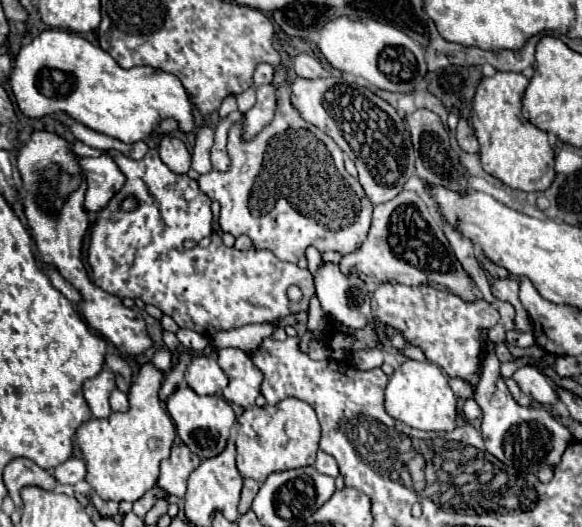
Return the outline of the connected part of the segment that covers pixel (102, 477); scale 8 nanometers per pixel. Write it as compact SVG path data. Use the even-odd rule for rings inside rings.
M150 363L144 365L136 377L136 383L130 387L130 411L126 413L114 413L106 419L90 419L88 423L80 425L76 431L76 443L80 447L82 457L86 459L86 481L88 485L102 497L102 499L112 499L112 501L138 501L148 489L156 485L158 473L160 473L160 461L170 455L170 447L174 443L176 431L172 425L170 415L164 409L164 403L158 397L158 389L164 381L164 375L154 369Z

